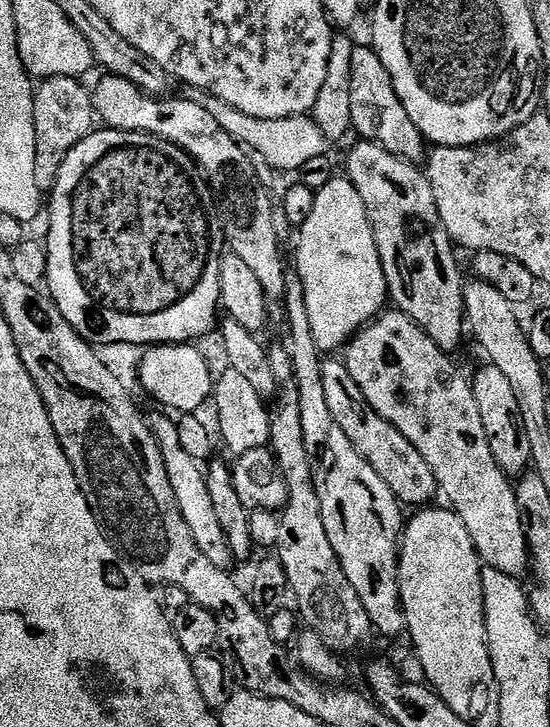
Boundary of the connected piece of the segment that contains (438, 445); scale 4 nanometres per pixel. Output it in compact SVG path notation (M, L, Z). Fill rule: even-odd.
M385 310L381 312L376 319L364 325L364 327L348 341L342 352L342 361L343 364L349 368L351 377L357 382L362 390L364 399L368 401L370 407L382 418L386 418L394 425L395 428L400 431L418 451L420 451L422 458L426 458L426 462L434 470L434 474L436 475L439 491L441 493L445 492L445 494L448 495L449 501L447 500L447 503L451 505L453 509L456 509L466 522L472 534L472 540L476 543L477 551L483 563L489 568L497 568L498 571L509 573L511 576L517 578L523 577L523 572L525 575L530 568L530 551L528 549L528 529L526 527L526 521L523 512L520 510L520 503L516 497L513 481L502 471L496 459L492 457L490 442L488 441L488 435L484 429L484 423L482 422L482 414L478 410L478 402L476 401L474 390L472 389L472 380L469 379L469 377L464 377L463 374L456 369L457 361L453 359L452 356L447 360L420 360L420 351L422 351L425 346L426 337L424 331L419 328L407 314L399 310Z

